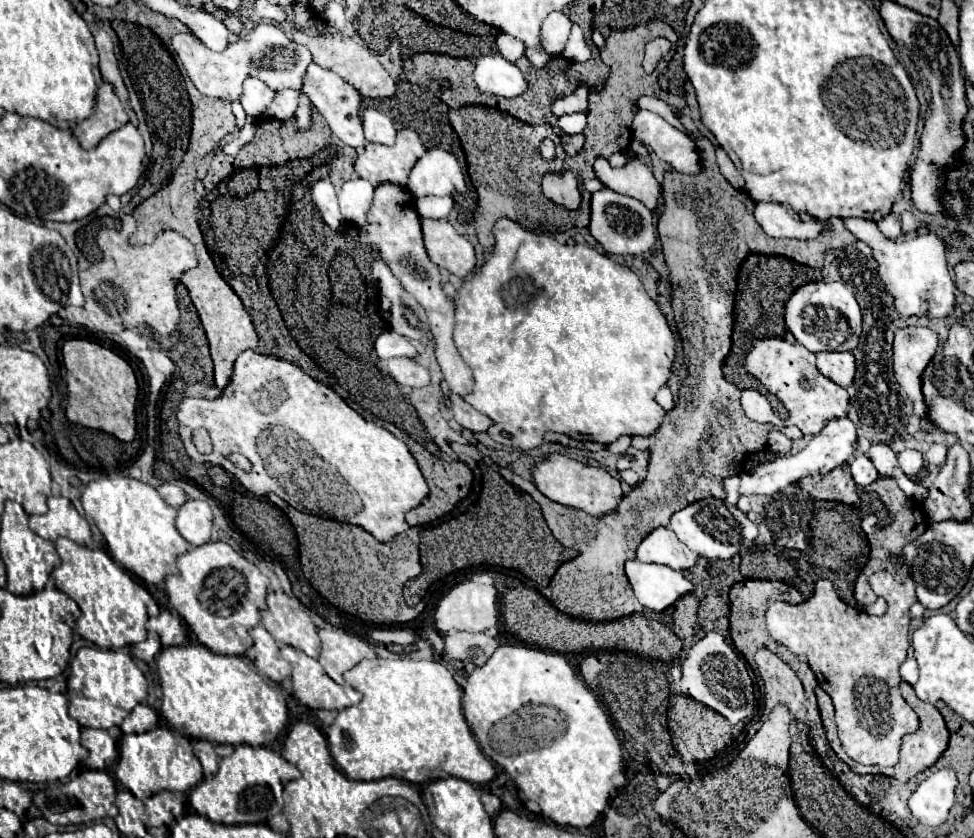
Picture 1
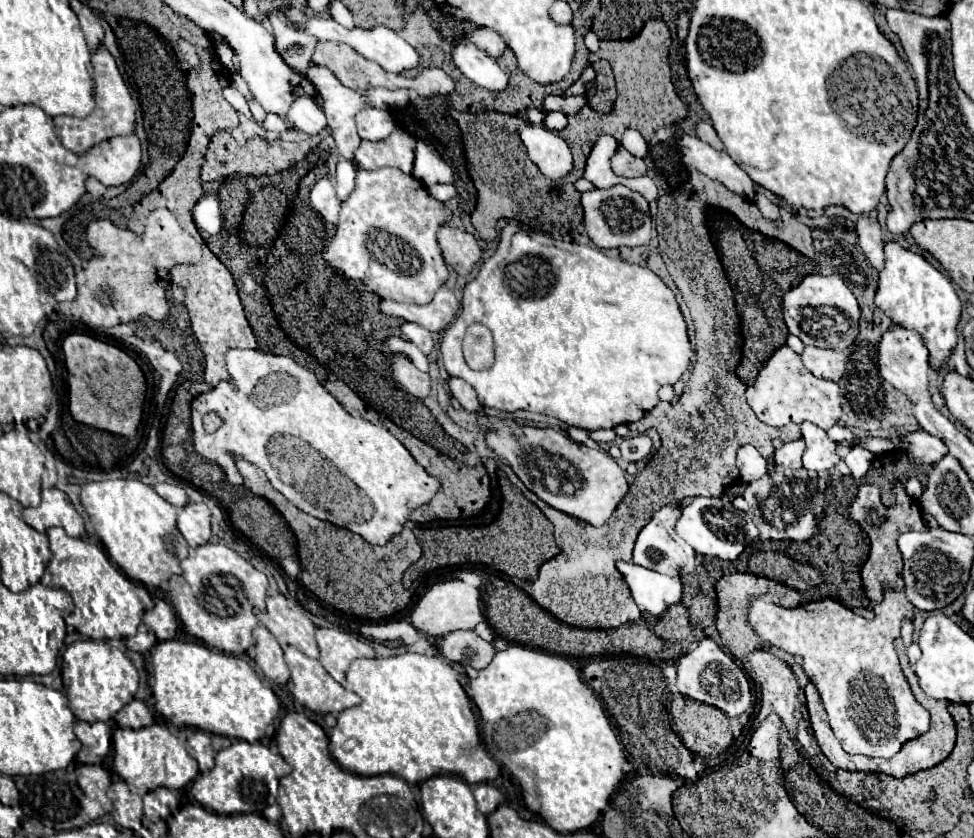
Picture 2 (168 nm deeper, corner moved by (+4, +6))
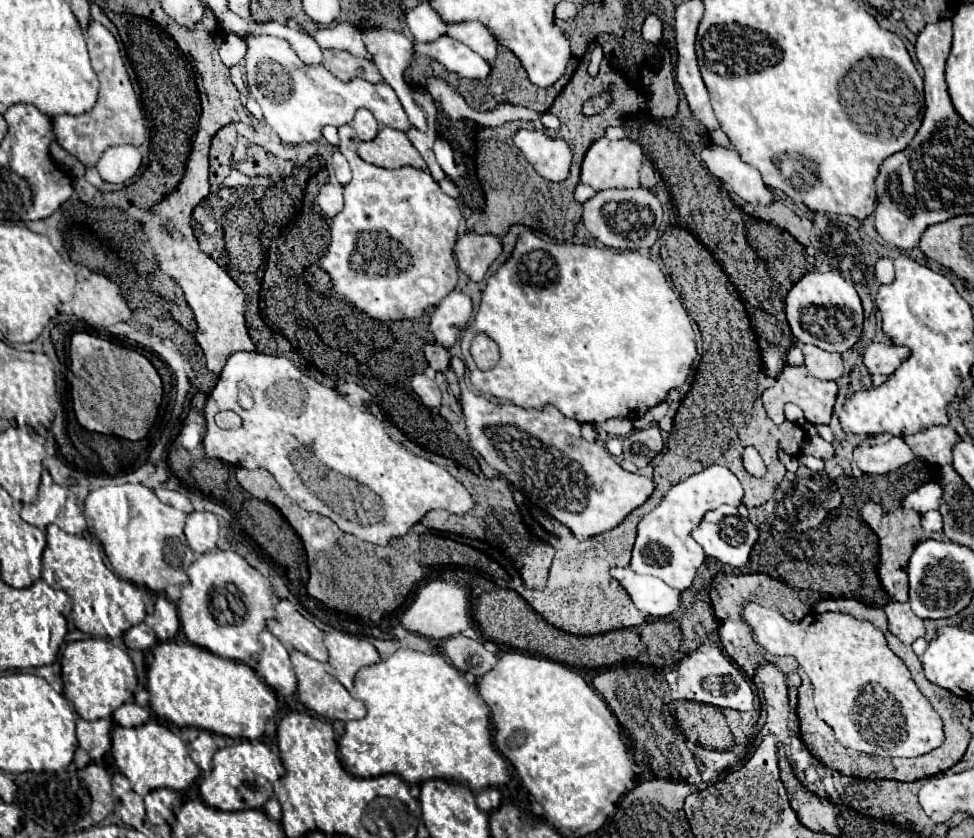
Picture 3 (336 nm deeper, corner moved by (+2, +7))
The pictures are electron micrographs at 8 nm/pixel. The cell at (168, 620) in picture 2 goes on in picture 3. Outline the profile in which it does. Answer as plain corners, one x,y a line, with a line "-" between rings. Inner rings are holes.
158,597
154,613
148,615
144,619
144,623
154,629
156,637
160,641
168,641
168,639
173,639
180,629
180,621
178,619
176,605
170,599
166,599
166,597

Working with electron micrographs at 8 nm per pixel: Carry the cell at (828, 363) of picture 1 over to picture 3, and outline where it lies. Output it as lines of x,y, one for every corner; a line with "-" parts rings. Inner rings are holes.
802,345
804,365
816,379
840,379
844,373
842,357
838,353
828,353
816,345

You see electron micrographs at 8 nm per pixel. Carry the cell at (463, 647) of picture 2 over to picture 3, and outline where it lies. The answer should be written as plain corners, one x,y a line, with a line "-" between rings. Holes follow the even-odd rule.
450,637
444,643
444,651
454,663
456,669
464,673
472,673
476,677
482,677
496,665
496,655
488,653
484,649
484,643
480,639
466,639
466,637

